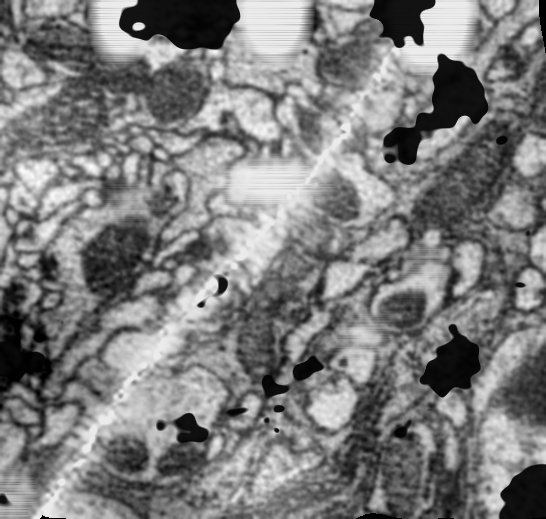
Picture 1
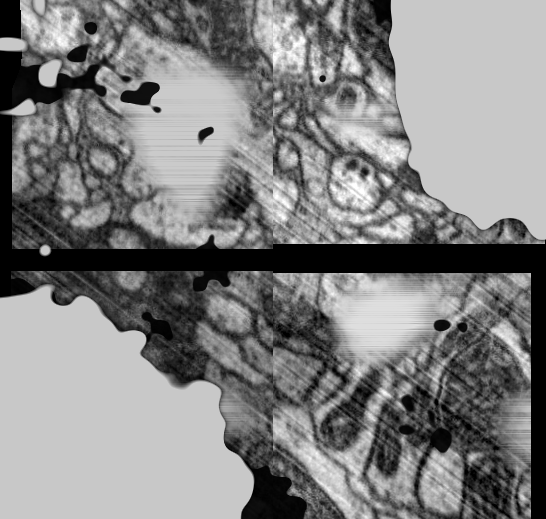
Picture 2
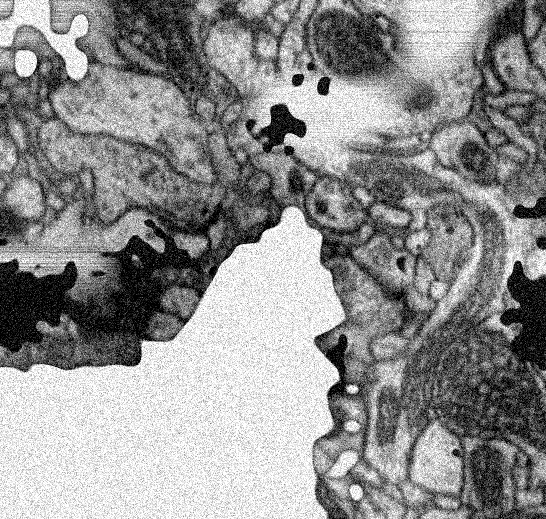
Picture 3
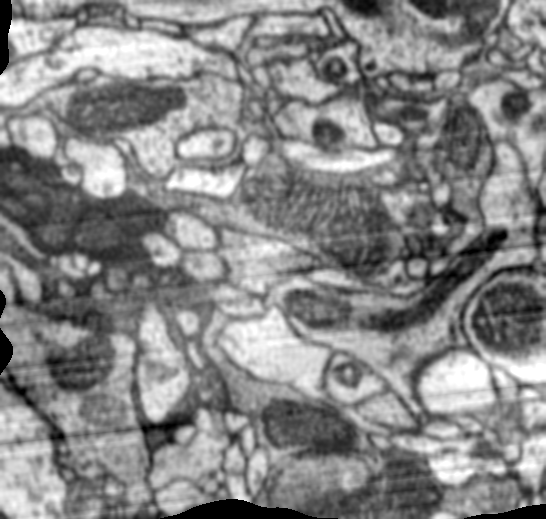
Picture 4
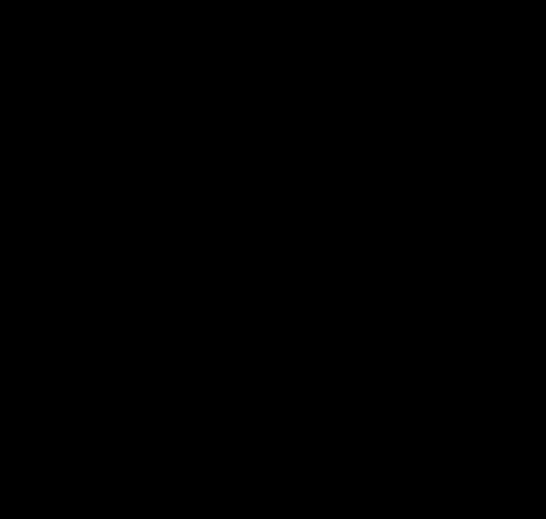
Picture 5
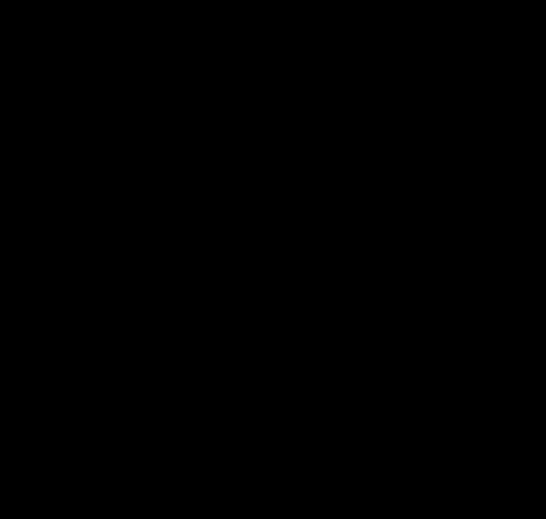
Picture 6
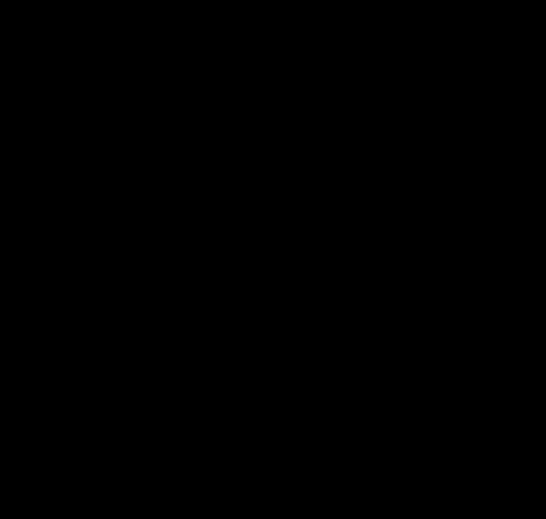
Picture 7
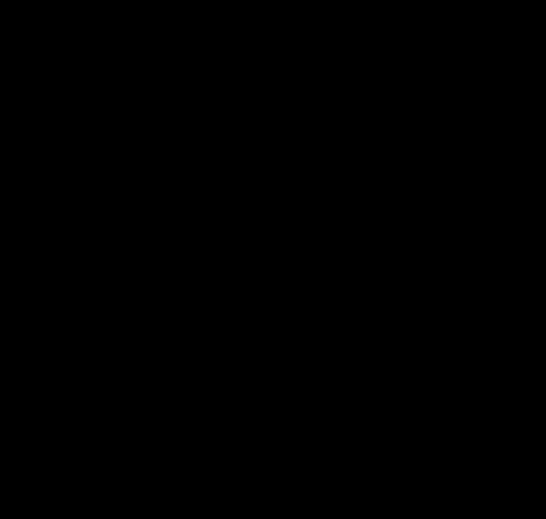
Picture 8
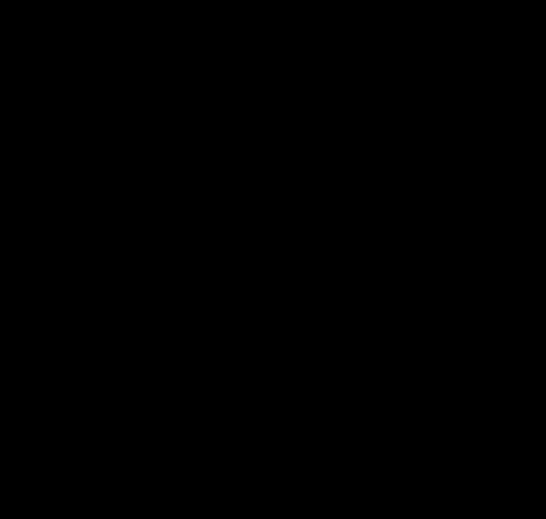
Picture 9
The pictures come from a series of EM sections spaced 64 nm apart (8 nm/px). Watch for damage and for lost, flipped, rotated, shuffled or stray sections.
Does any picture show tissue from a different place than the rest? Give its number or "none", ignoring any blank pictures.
1

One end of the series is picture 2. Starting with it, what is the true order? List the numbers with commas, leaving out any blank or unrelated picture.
2, 3, 4

